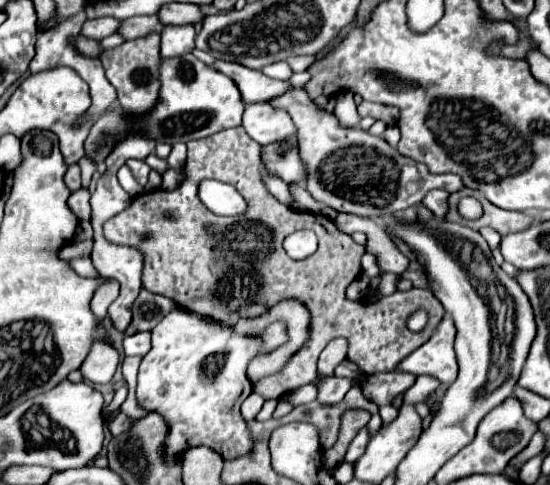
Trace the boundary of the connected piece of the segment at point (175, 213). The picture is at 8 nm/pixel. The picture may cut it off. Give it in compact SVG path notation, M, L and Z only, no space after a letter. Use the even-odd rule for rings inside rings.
M222 130L214 136L188 142L188 162L184 166L188 176L184 184L172 192L160 188L136 196L126 210L104 224L104 238L112 244L130 246L142 252L142 286L146 290L162 294L200 316L226 320L226 324L234 326L240 318L254 316L254 292L286 292L286 298L298 298L310 308L310 344L306 344L306 348L298 352L296 360L290 360L282 372L253 384L253 392L265 400L279 399L282 394L292 392L302 384L313 383L318 374L320 353L334 338L348 340L348 360L364 374L370 376L376 372L396 370L410 352L432 336L438 320L444 316L440 300L430 290L420 288L380 296L378 302L368 298L350 300L346 296L346 288L360 276L364 246L340 232L328 216L292 210L290 206L274 200L260 180L260 166L260 146L246 134ZM202 178L234 184L234 188L246 198L248 210L234 218L212 214L196 196L198 182ZM302 228L316 232L318 250L310 258L292 260L282 242L288 234ZM142 234L148 234L148 240L142 240ZM224 242L230 242L230 250L226 250ZM416 310L428 312L428 324L422 332L410 332L406 326L406 320Z

